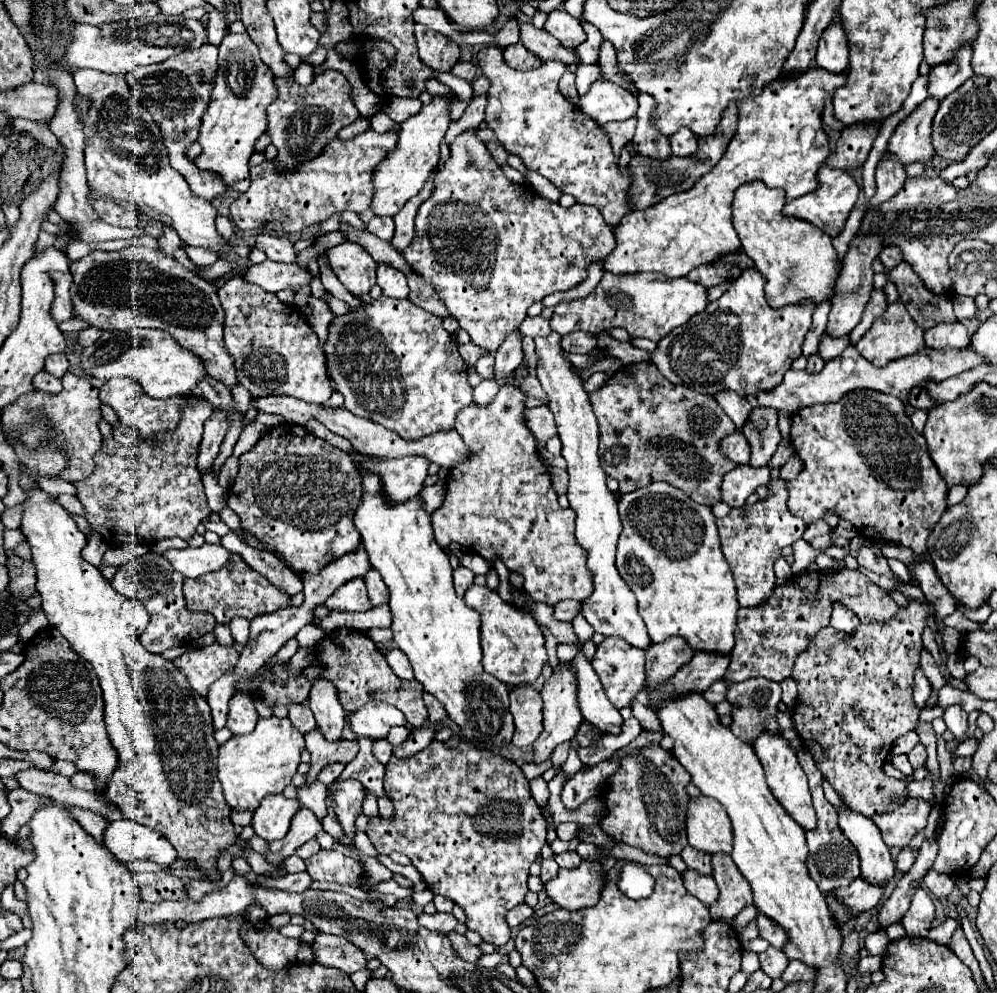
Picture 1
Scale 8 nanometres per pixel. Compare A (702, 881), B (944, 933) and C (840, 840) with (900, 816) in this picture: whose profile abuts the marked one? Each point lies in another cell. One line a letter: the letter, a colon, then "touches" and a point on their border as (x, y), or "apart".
A: apart
B: apart
C: apart

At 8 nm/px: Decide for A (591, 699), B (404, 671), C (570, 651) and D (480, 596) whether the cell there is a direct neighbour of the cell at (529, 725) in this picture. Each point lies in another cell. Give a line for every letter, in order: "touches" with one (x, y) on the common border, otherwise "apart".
A: apart
B: apart
C: apart
D: touches (520, 684)

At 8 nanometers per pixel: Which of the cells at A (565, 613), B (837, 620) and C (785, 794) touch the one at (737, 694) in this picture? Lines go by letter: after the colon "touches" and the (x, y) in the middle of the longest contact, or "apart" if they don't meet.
A: apart
B: apart
C: touches (765, 733)

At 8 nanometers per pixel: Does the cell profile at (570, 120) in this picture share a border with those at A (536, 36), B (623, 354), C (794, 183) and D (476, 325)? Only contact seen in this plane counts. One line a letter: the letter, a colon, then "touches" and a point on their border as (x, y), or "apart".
A: touches (557, 61)
B: apart
C: touches (623, 216)
D: touches (598, 212)

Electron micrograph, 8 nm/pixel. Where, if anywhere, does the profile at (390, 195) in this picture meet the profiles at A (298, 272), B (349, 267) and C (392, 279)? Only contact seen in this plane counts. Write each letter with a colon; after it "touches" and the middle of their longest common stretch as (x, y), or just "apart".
A: apart
B: apart
C: apart

